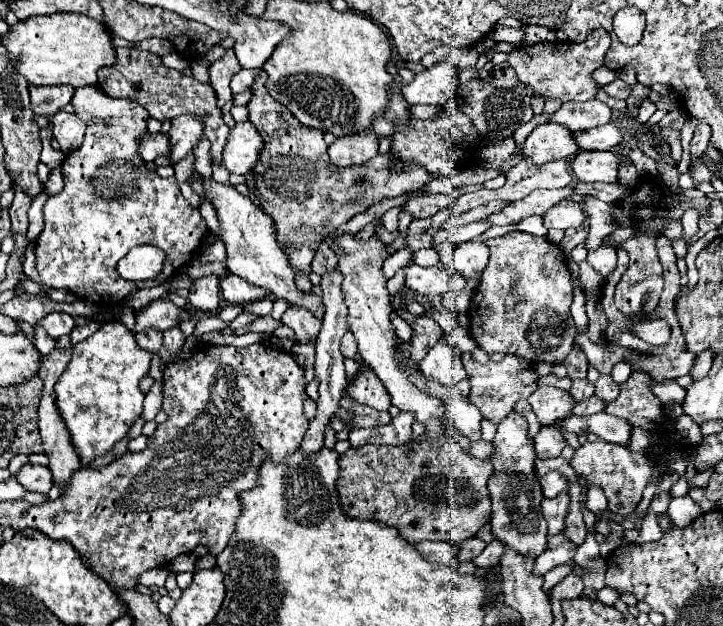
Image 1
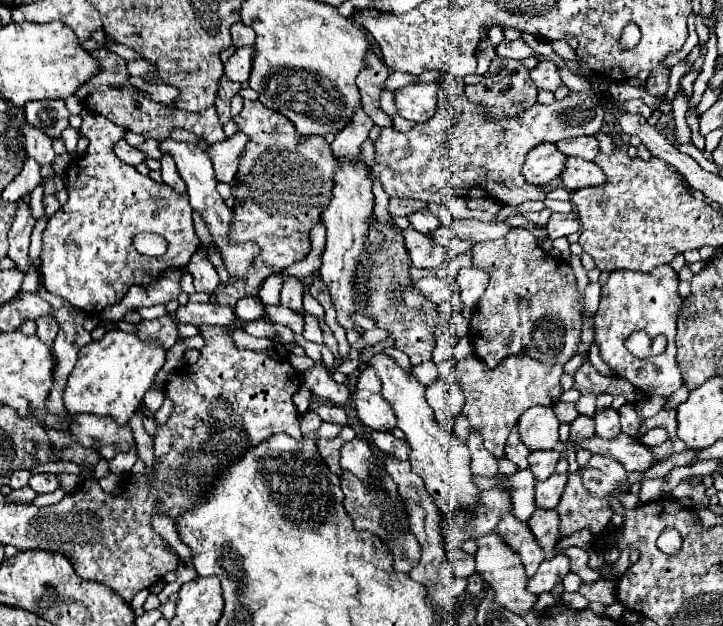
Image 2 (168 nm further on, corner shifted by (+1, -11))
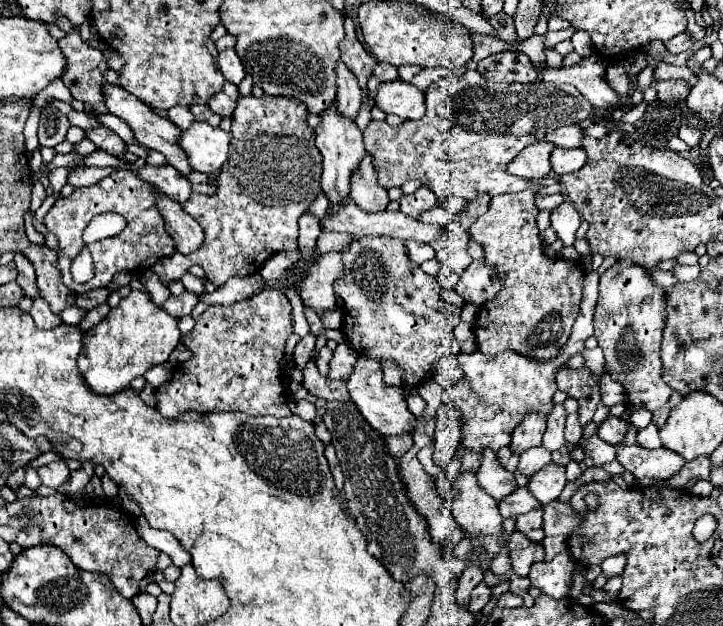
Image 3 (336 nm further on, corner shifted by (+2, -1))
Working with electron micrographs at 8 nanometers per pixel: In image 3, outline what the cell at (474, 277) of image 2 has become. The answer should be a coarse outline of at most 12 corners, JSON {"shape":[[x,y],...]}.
{"shape":[[484,259],[472,261],[456,287],[472,305],[484,305],[502,281]]}

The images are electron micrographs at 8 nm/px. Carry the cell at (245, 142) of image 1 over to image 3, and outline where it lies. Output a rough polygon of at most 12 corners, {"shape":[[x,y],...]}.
{"shape":[[194,121],[178,145],[194,171],[214,175],[230,133]]}

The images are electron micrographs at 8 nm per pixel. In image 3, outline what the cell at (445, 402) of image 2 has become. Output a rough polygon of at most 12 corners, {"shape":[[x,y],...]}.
{"shape":[[460,411],[436,413],[434,463],[446,469],[460,443]]}

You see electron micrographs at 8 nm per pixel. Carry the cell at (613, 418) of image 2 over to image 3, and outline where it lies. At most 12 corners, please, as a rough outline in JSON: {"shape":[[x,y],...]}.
{"shape":[[608,417],[598,435],[610,445],[624,441],[630,421]]}

